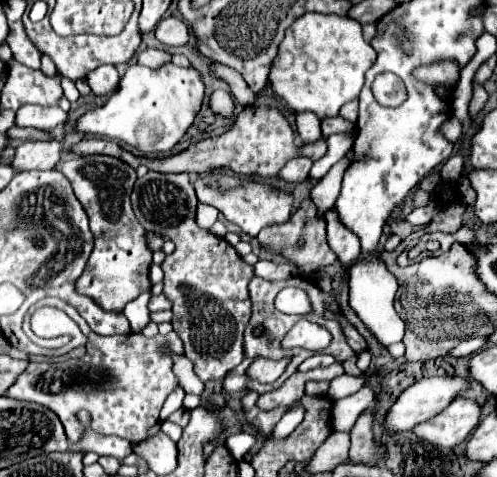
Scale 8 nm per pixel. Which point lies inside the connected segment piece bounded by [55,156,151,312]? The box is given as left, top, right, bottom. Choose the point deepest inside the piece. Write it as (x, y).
(117, 272)

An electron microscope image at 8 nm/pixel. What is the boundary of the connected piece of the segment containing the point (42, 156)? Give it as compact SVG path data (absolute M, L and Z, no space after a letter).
M57 140L23 142L15 148L13 168L19 172L23 172L23 170L53 170L53 166L60 160L61 153L62 144Z

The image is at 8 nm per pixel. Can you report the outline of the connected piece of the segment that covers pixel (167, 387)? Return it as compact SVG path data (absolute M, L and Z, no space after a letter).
M87 332L87 352L83 358L59 364L29 364L5 396L37 402L53 410L61 418L71 444L79 442L85 434L85 426L77 420L79 410L91 414L93 432L101 436L119 436L131 444L143 442L147 438L147 428L157 424L163 402L179 386L179 380L173 374L173 358L161 356L159 346L169 342L175 354L183 354L183 342L175 332L169 332L167 336L157 334L153 338L147 338L141 332L95 336L97 334Z

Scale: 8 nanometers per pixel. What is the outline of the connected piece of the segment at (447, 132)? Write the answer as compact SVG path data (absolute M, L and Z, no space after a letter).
M451 116L451 118L441 126L441 134L443 134L449 142L457 142L459 136L461 136L461 122Z

